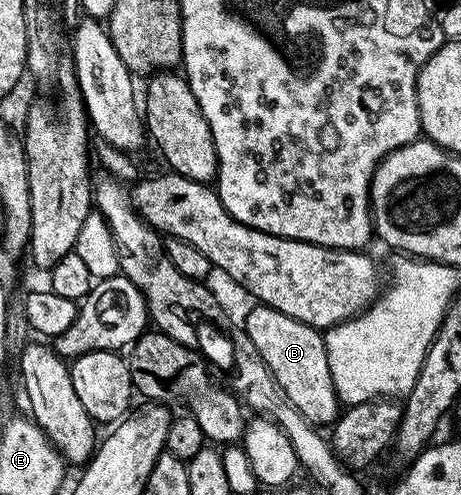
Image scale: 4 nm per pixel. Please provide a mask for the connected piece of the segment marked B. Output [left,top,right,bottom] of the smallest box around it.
[242,303,342,425]

